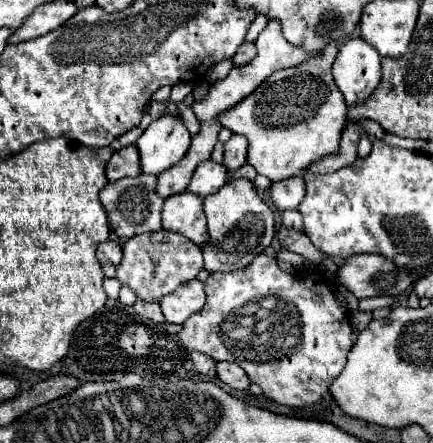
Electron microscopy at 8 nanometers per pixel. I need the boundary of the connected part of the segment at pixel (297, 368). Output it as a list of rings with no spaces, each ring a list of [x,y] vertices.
[[[260,254],[242,270],[216,272],[206,280],[208,302],[202,312],[192,314],[178,332],[184,348],[190,352],[204,352],[210,358],[238,364],[258,384],[270,400],[278,404],[302,408],[318,402],[328,386],[346,366],[346,354],[354,344],[348,314],[338,306],[330,288],[322,282],[320,272],[286,274],[278,268],[274,258]]]

